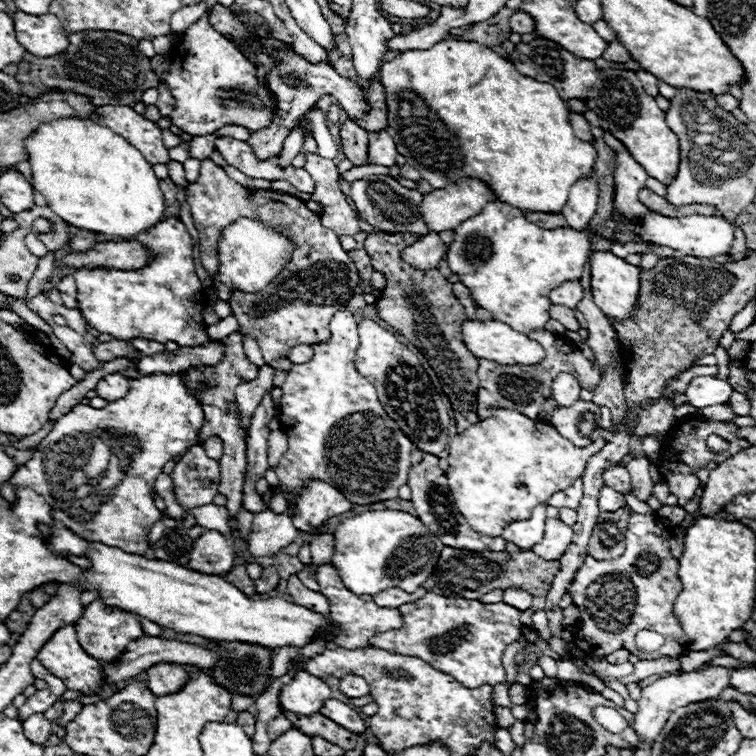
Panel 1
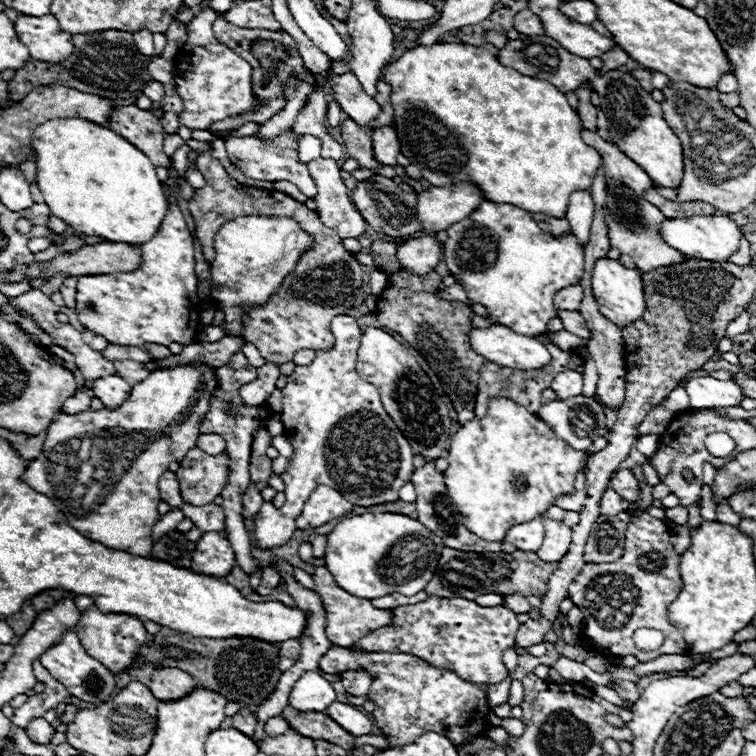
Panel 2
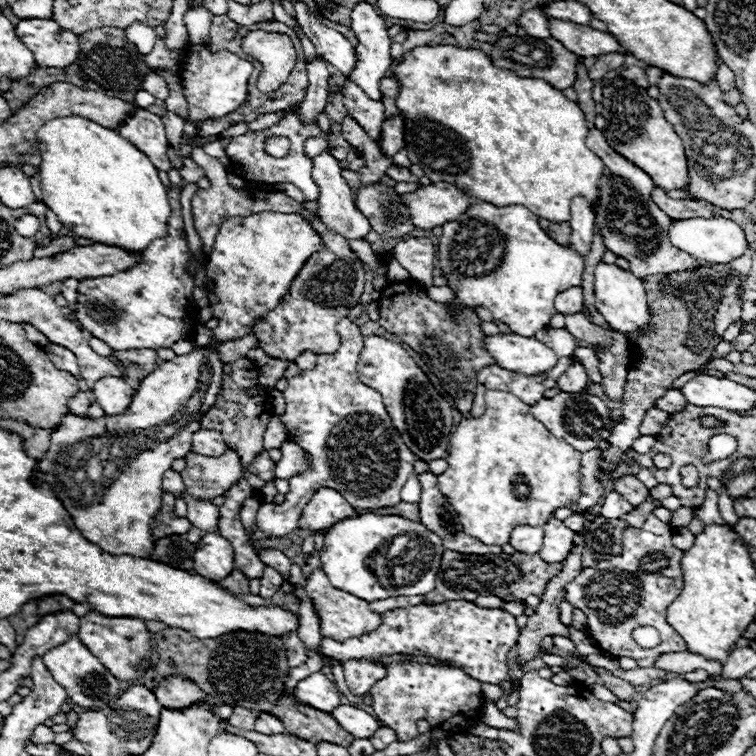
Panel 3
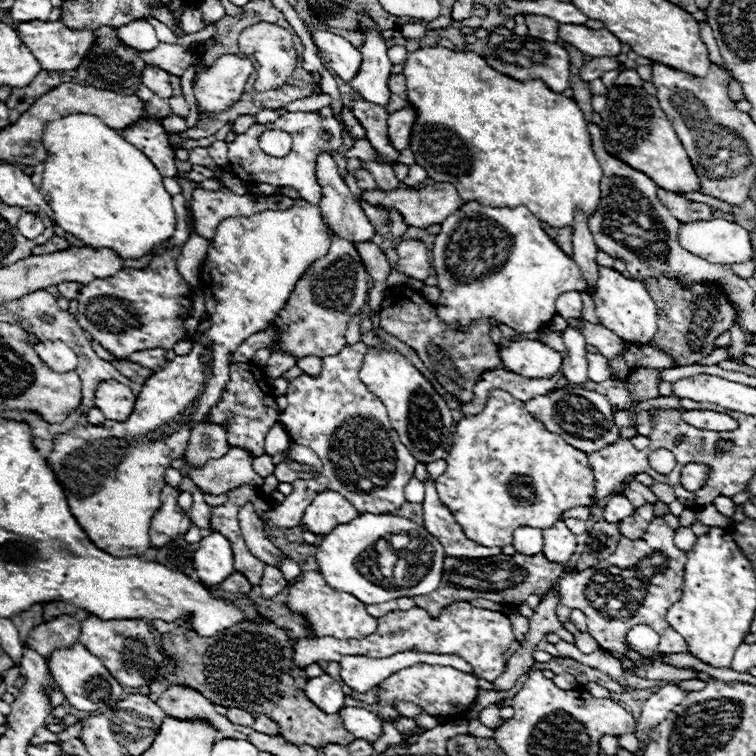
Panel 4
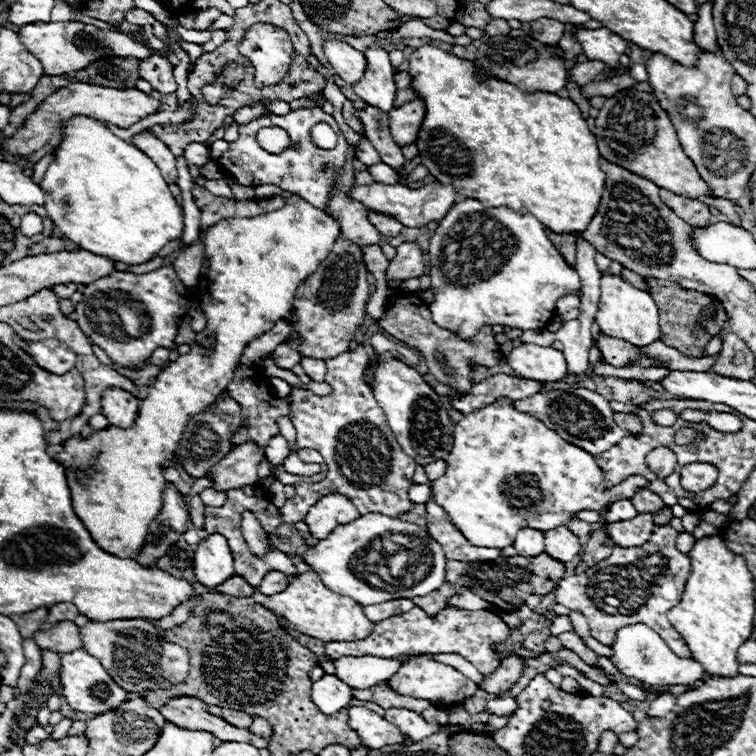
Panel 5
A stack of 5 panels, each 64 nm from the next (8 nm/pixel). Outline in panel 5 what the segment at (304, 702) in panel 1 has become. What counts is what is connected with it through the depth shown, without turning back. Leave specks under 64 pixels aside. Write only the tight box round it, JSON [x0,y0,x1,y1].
[310,674,352,714]

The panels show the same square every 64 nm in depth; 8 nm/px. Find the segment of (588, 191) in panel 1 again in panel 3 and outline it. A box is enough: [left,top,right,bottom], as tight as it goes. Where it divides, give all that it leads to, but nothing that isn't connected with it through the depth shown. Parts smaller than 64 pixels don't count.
[570,196,594,258]

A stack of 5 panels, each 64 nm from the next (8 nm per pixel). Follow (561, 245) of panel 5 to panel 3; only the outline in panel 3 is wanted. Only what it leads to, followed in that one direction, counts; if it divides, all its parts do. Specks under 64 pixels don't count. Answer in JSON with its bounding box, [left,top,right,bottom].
[538,218,570,244]

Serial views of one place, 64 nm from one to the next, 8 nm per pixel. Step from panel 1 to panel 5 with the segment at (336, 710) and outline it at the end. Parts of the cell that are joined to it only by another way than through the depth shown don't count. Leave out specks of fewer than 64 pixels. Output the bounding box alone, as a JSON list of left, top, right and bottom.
[348,706,404,748]

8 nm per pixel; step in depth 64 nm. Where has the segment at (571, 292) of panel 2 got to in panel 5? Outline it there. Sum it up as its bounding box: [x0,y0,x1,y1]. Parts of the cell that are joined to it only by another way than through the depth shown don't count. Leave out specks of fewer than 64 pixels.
[556,294,580,320]

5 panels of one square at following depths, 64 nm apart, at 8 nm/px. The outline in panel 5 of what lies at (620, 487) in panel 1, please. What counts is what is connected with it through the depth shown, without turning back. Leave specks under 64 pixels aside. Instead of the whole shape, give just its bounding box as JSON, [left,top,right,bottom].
[630,488,664,514]

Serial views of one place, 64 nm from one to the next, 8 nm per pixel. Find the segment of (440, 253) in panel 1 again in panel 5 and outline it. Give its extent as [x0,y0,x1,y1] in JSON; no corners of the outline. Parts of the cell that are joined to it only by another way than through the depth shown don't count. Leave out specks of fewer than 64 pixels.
[386,242,428,280]

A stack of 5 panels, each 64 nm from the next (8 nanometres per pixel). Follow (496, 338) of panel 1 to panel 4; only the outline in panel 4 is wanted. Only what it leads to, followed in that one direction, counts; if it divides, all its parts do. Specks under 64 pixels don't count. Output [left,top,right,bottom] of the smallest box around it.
[496,340,562,376]

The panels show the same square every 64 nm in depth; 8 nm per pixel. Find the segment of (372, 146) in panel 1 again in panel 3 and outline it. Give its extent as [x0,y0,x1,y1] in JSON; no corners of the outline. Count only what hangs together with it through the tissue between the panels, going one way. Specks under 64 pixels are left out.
[378,114,404,160]

